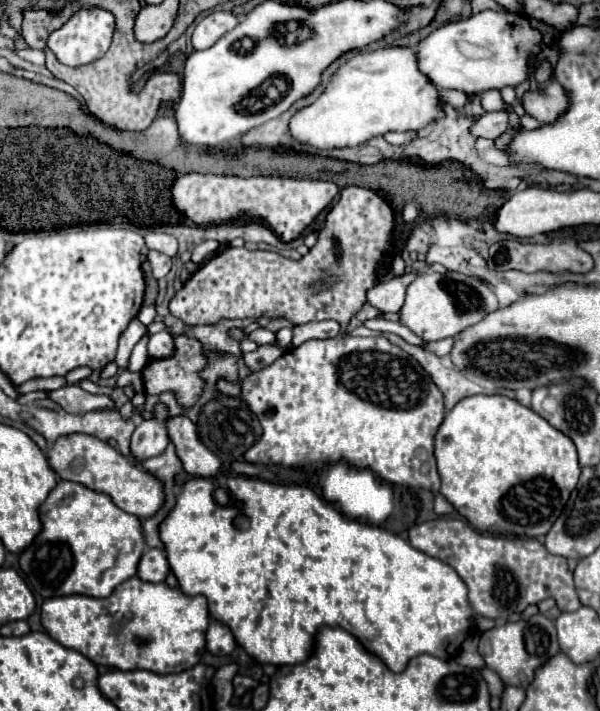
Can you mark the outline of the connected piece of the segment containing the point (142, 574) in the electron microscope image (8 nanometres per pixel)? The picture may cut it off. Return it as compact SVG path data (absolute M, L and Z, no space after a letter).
M149 549L141 555L141 561L137 565L139 579L151 581L151 583L161 583L167 573L169 573L169 563L167 563L163 549Z

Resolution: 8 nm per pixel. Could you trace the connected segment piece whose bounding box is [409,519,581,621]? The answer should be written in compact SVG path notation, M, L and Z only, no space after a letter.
M433 519L413 525L409 543L455 569L469 589L469 603L477 615L503 621L511 613L521 613L527 605L547 597L553 597L561 611L581 607L567 559L551 555L537 539L483 535L461 519Z

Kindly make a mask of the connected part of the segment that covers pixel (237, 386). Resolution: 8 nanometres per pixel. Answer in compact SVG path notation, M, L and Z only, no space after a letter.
M219 379L217 381L217 389L225 395L231 395L231 397L239 397L241 395L241 383L239 381L227 381L227 379Z

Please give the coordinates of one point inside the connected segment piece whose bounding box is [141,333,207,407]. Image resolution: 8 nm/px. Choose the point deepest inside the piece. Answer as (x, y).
(180, 373)

